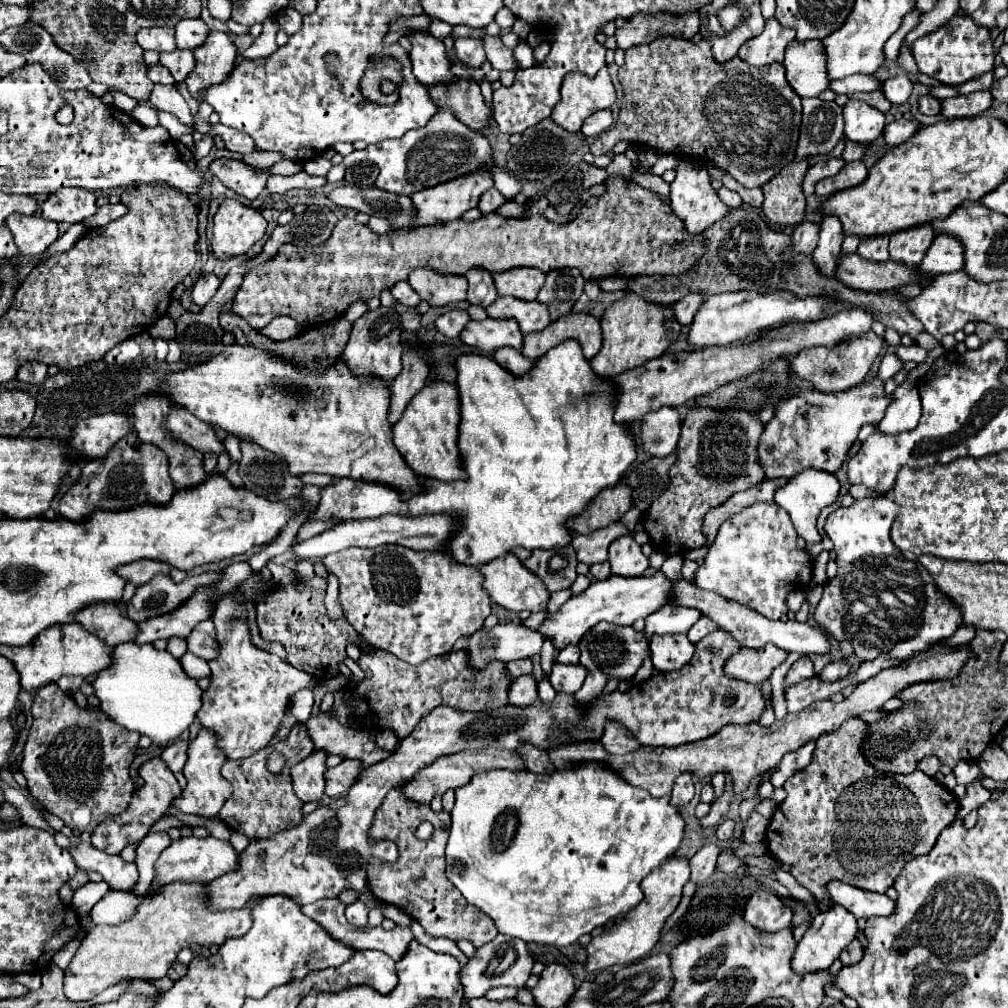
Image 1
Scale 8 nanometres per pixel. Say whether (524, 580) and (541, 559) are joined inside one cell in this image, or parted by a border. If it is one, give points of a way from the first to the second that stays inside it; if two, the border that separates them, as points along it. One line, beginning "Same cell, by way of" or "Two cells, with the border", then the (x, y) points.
Two cells, with the border (523, 562), (527, 570), (530, 570), (535, 576), (539, 577), (539, 580), (543, 581), (545, 588), (551, 594)

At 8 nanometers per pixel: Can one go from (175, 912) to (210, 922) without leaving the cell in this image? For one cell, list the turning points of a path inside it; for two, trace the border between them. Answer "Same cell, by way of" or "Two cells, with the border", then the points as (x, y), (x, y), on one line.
Same cell, by way of (192, 922)

